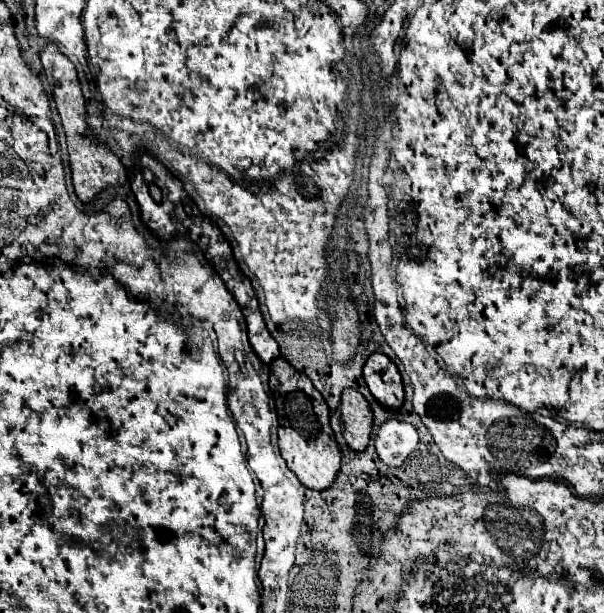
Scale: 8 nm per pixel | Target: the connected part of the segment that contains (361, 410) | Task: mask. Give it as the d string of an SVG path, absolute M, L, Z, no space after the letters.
M345 389L341 395L341 427L347 445L353 451L363 451L369 443L373 413L365 397L357 389Z

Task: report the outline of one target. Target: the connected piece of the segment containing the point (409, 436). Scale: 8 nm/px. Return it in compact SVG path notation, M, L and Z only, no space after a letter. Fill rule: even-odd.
M400 408L381 423L375 437L375 451L389 467L399 467L421 441L417 428L411 424L412 420L406 421L405 417L407 411L401 411ZM399 414L403 416L402 419L398 417Z

